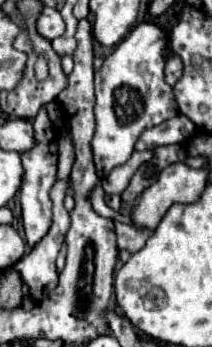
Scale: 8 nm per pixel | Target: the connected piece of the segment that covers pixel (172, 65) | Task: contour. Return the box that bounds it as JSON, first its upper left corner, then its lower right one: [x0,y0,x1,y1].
[164,56,182,86]

